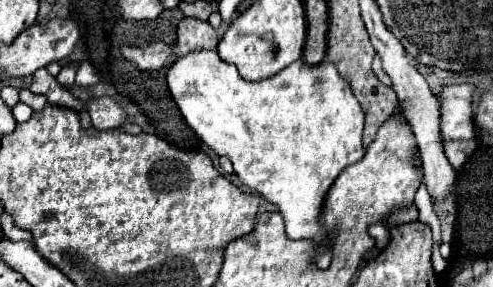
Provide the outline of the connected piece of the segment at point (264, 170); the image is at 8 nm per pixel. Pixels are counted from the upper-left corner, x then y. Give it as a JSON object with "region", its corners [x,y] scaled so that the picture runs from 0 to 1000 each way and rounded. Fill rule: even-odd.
{"region":[[[385,181],[353,216],[337,258],[345,328],[361,362],[381,439],[442,537],[462,544],[475,571],[479,613],[495,648],[531,676],[552,704],[580,774],[580,815],[592,836],[633,836],[645,850],[633,913],[641,934],[665,934],[673,885],[669,843],[682,794],[657,794],[649,746],[657,697],[686,606],[714,564],[726,564],[742,523],[734,509],[738,383],[718,341],[710,300],[690,272],[673,216],[653,209],[641,230],[625,230],[617,209],[600,209],[592,230],[568,244],[552,272],[503,286],[491,279],[479,230],[454,216],[442,181]]]}

